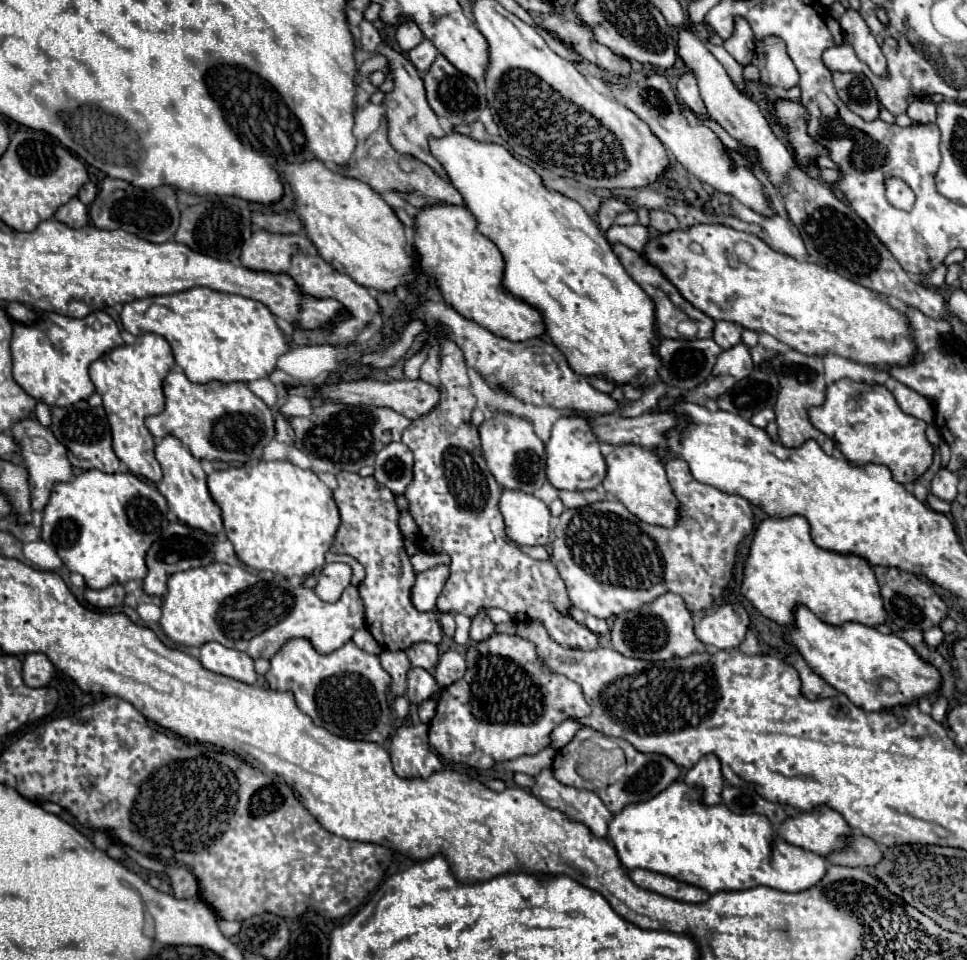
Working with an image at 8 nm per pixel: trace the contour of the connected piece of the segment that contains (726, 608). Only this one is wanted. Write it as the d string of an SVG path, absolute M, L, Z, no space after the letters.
M722 605L716 613L704 615L694 633L704 645L728 651L744 641L748 623L748 613L742 605Z

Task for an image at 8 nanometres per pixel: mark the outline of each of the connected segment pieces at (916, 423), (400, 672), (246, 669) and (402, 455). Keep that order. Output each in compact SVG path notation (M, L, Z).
M840 379L826 387L826 399L818 407L808 409L812 425L832 437L838 449L852 463L886 465L898 483L914 483L932 463L934 449L926 439L926 421L900 411L896 399L884 385L858 383Z
M382 651L380 661L382 661L382 667L392 677L392 685L390 685L392 699L404 695L406 693L406 671L410 667L406 653L404 651Z
M216 641L200 647L200 663L212 673L220 673L242 683L256 683L258 677L254 671L254 661L246 653L228 649Z
M388 443L376 455L374 467L376 467L374 477L378 479L378 483L388 487L396 495L404 495L414 479L414 471L412 471L414 457L404 443Z

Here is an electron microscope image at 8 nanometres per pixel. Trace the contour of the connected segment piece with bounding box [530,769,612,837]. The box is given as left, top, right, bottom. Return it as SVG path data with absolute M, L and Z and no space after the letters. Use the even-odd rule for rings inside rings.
M542 769L538 775L534 775L534 785L530 791L548 807L556 807L570 819L584 823L596 837L608 835L608 821L612 819L612 813L594 791L558 783L552 769Z

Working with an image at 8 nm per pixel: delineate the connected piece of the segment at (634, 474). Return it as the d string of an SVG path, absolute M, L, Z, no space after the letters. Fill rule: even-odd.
M624 445L624 447L614 447L604 459L608 465L608 473L602 481L602 487L608 493L612 493L630 513L634 513L644 523L660 525L660 527L676 525L680 517L678 503L666 479L664 463L656 453L646 451L638 445Z

